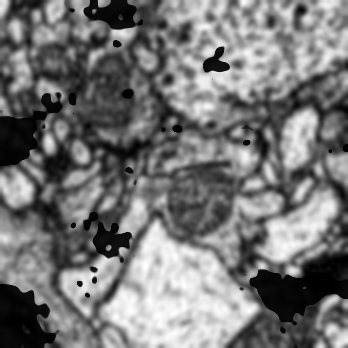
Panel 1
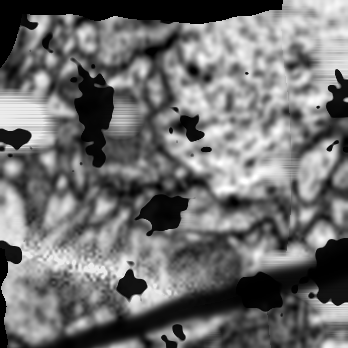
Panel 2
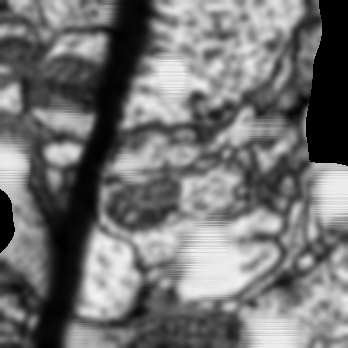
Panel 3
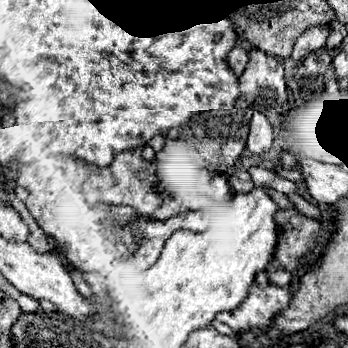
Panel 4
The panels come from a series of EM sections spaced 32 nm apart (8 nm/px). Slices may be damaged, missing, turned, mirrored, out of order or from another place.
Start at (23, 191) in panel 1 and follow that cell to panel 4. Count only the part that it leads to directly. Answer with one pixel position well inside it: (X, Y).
(326, 182)

